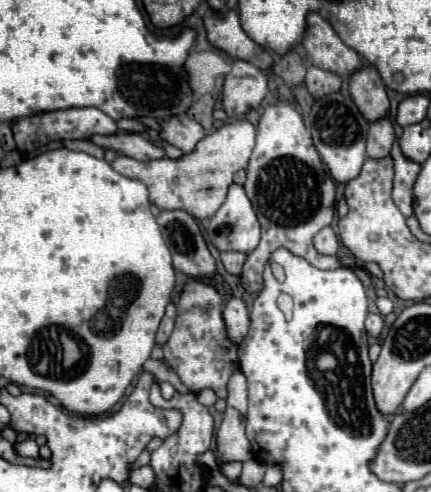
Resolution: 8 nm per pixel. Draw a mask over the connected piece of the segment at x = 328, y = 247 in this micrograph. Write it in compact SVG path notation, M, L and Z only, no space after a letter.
M324 227L314 237L314 247L320 255L336 255L338 251L338 237L332 231L332 227Z

